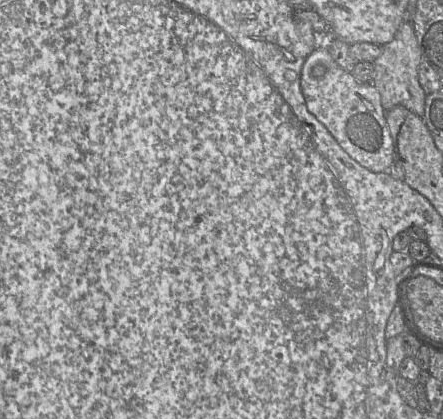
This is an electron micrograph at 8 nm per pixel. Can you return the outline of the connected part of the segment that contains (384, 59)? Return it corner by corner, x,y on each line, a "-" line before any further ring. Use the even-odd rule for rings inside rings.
405,21
399,27
394,39
381,46
381,54
373,62
374,77
372,84
379,91
382,106
386,111
401,105
416,115
423,117
426,93
418,79
418,66
421,63
421,51
411,21

